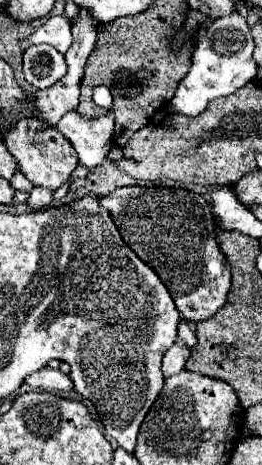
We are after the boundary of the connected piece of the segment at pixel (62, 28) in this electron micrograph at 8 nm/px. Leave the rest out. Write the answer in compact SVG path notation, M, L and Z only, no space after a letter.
M49 16L43 24L27 38L21 40L21 50L27 50L33 44L53 44L61 54L71 46L71 26L65 16Z

